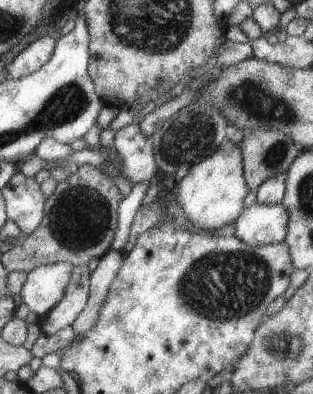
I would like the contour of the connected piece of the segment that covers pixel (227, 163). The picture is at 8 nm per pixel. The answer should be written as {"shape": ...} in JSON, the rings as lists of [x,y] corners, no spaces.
{"shape":[[[240,144],[234,145],[229,151],[218,148],[197,164],[193,164],[186,176],[178,182],[175,190],[183,213],[192,221],[196,230],[210,229],[216,232],[234,224],[249,191],[243,171]]]}

